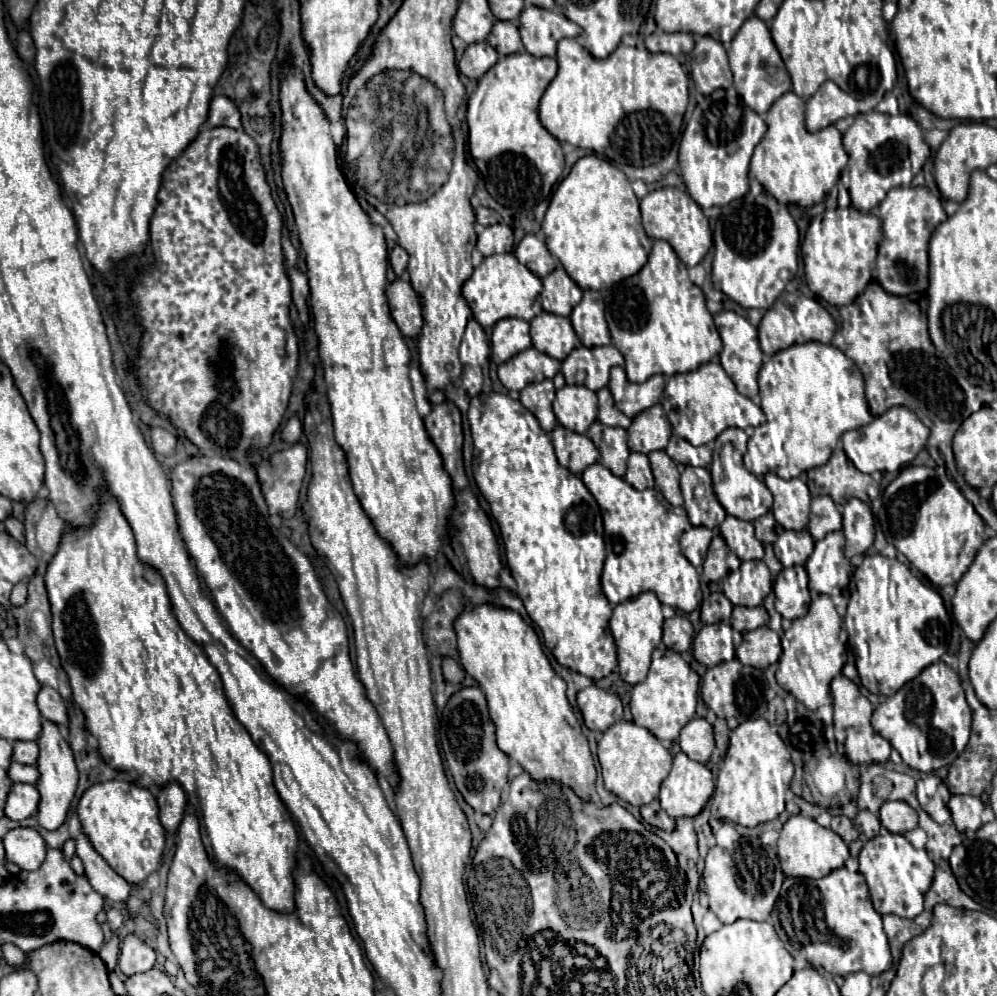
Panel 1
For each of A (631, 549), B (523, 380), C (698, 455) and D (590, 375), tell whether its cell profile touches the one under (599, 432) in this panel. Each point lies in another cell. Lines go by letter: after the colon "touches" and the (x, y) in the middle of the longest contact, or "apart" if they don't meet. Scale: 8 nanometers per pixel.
A: touches (609, 470)
B: apart
C: apart
D: apart

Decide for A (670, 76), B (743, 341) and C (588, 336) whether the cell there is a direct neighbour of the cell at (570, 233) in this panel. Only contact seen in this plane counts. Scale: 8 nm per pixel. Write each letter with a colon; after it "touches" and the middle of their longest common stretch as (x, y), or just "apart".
A: touches (606, 158)
B: apart
C: touches (592, 289)

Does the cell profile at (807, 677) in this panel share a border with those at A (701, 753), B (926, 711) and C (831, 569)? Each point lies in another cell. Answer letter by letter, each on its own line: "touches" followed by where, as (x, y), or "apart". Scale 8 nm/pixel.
A: apart
B: apart
C: touches (823, 594)

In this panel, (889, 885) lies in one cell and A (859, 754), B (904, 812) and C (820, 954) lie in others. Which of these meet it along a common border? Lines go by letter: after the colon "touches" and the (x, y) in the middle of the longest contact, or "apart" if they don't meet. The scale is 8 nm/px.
A: apart
B: touches (896, 833)
C: touches (868, 890)

